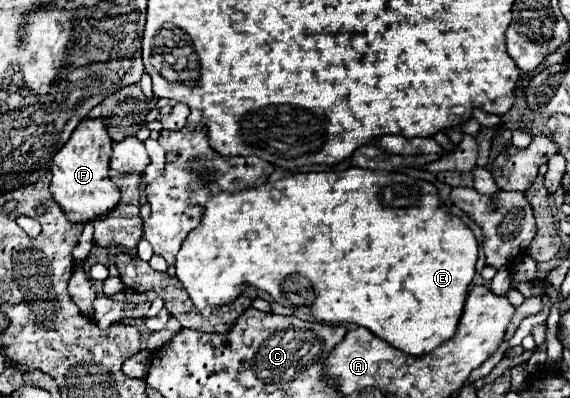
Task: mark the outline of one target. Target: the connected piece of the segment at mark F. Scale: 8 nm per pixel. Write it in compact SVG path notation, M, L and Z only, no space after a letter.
M83 120L81 126L73 132L69 142L55 154L51 166L51 194L53 200L67 214L71 224L87 224L101 216L107 216L121 200L119 188L109 178L109 158L111 158L111 138L107 136L107 128L97 120Z

